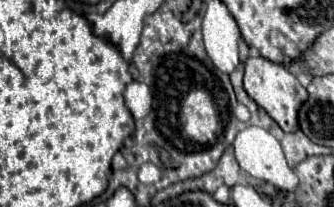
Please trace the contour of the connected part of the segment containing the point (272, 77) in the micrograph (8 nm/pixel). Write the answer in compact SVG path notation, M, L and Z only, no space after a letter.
M248 57L244 63L244 89L284 131L298 129L298 109L308 99L308 91L284 65L278 65L266 57Z

